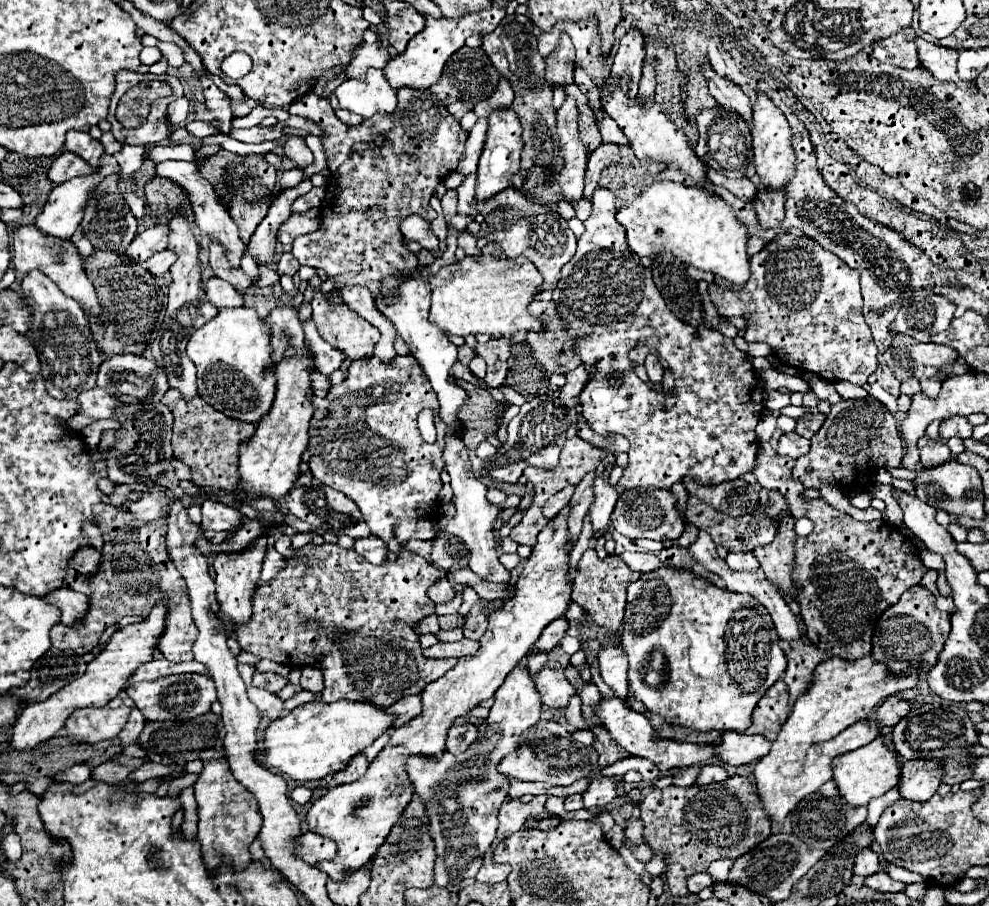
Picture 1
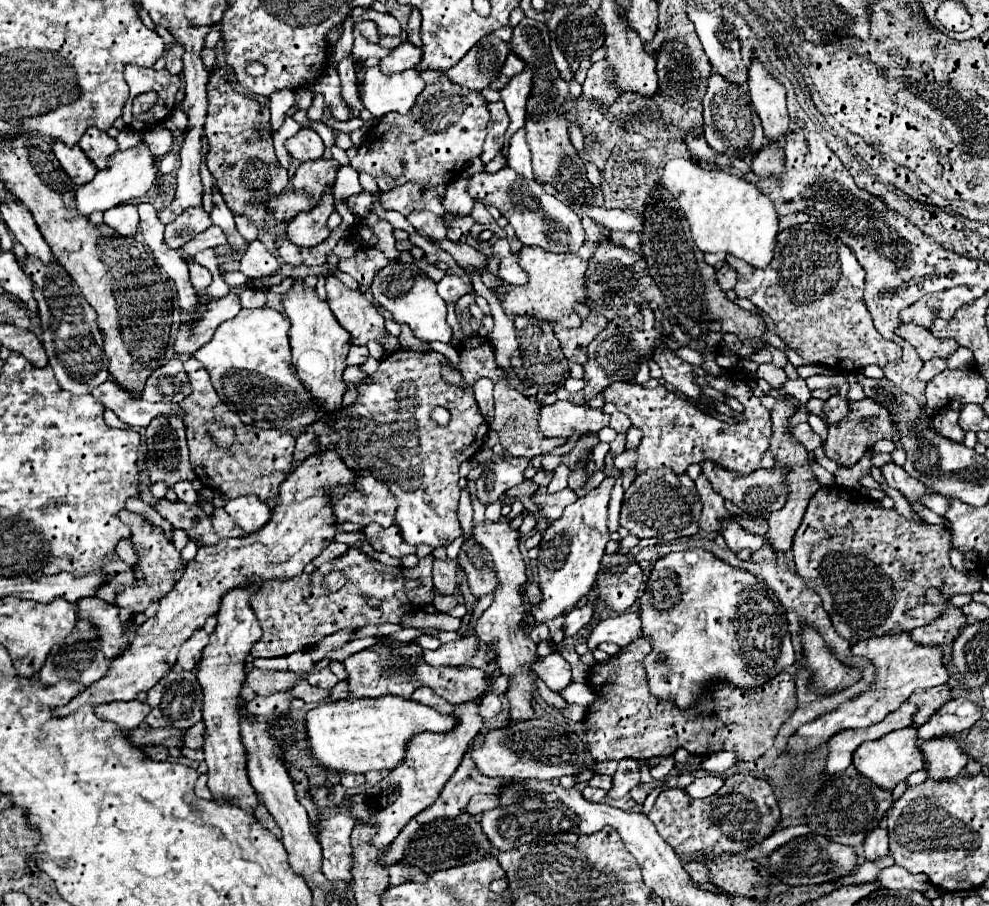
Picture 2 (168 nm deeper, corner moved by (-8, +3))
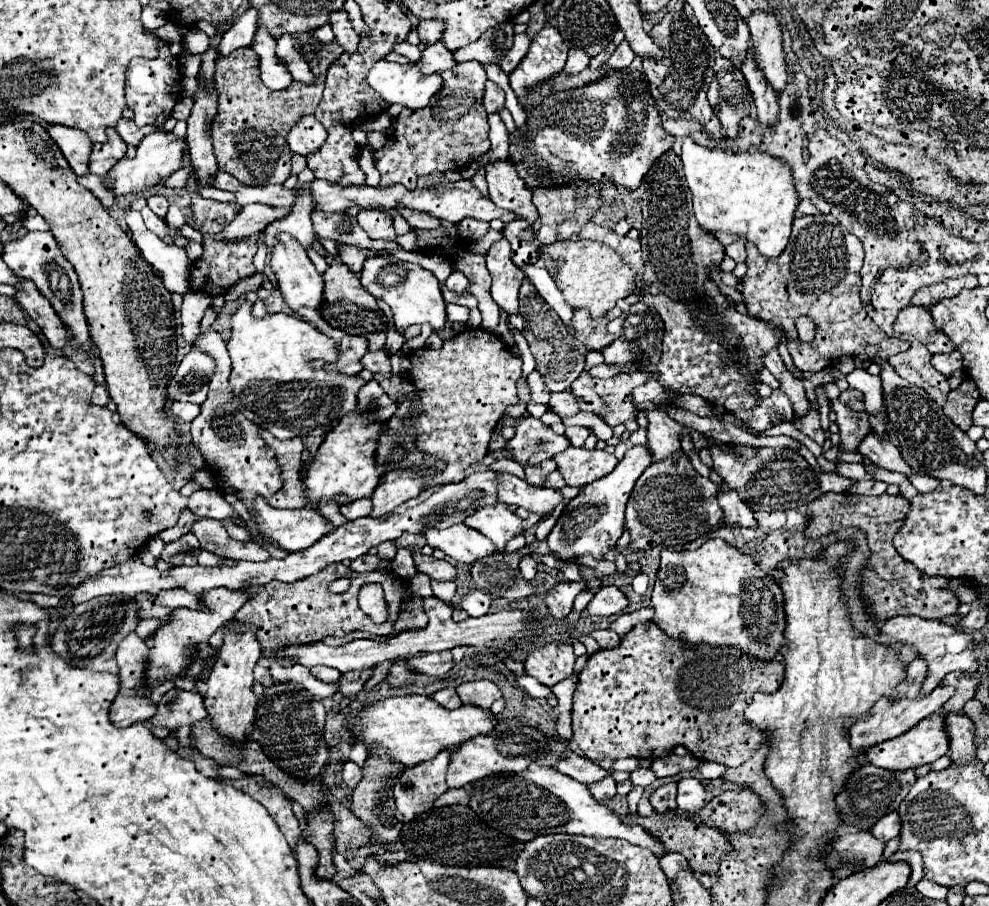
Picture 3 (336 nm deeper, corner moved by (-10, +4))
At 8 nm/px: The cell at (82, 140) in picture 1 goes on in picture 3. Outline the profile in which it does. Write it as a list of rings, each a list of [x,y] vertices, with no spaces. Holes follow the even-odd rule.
[[[115,129],[107,131],[109,141],[105,145],[95,143],[93,151],[91,151],[91,159],[89,159],[89,171],[95,175],[107,175],[111,171],[111,167],[125,157],[127,153],[127,143],[119,137],[119,133]]]

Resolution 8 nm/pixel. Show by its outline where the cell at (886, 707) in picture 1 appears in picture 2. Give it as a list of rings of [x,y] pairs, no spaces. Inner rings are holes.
[[[945,684],[911,694],[907,702],[917,706],[917,712],[913,714],[913,724],[911,726],[921,726],[923,722],[927,722],[927,718],[935,710],[939,710],[939,706],[943,706],[943,702],[949,702],[949,700],[951,700],[951,696],[949,696],[949,688]]]

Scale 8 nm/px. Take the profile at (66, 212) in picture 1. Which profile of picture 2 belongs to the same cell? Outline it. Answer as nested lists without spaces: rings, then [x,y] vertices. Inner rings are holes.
[[[139,142],[139,146],[129,148],[125,152],[117,150],[111,154],[107,168],[99,170],[91,182],[77,186],[75,206],[77,206],[79,214],[83,214],[83,216],[89,216],[93,212],[105,212],[111,206],[117,206],[117,204],[123,204],[131,198],[143,196],[151,188],[151,184],[155,182],[155,176],[157,176],[155,160],[143,142]]]

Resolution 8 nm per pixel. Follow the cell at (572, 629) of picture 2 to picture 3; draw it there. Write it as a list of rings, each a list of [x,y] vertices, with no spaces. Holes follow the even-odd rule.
[[[601,587],[581,615],[583,617],[587,617],[587,615],[605,615],[605,617],[619,615],[627,609],[627,605],[629,605],[629,599],[617,587]]]

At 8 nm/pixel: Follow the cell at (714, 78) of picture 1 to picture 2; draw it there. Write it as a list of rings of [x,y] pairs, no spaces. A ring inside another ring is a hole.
[[[689,6],[687,14],[695,24],[695,32],[717,74],[721,74],[727,82],[745,86],[747,70],[741,64],[741,46],[737,36],[725,30],[723,20],[715,12],[707,12],[699,6]]]

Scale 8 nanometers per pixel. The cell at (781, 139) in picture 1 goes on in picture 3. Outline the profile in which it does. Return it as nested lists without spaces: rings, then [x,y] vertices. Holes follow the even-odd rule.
[[[753,11],[747,17],[751,29],[751,45],[755,49],[755,61],[765,71],[765,77],[779,93],[785,87],[785,51],[781,37],[781,21],[767,11]]]

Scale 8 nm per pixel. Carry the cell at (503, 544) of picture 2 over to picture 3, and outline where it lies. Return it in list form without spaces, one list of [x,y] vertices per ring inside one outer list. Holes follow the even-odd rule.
[[[497,503],[477,509],[471,517],[465,519],[465,525],[489,537],[499,551],[505,551],[505,543],[511,537],[519,535],[523,529],[531,529],[541,519],[543,515],[539,513],[531,513],[527,519],[519,519],[515,513],[509,511],[505,503]]]

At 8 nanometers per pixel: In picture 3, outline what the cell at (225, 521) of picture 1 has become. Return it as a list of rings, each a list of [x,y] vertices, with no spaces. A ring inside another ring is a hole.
[[[257,497],[253,521],[261,533],[273,537],[285,551],[301,551],[331,533],[329,521],[317,509],[275,509]]]

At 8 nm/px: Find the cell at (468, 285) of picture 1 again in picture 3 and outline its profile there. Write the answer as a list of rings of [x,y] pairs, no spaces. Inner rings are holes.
[[[559,241],[547,247],[539,249],[541,255],[551,255],[561,263],[559,275],[557,275],[557,287],[565,295],[565,301],[573,305],[573,309],[589,309],[591,317],[601,317],[609,309],[615,307],[615,303],[631,293],[637,293],[637,271],[629,267],[623,257],[599,241]]]

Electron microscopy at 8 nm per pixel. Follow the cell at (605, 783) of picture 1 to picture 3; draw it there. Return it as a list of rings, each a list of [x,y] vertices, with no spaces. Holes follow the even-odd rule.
[[[635,769],[635,771],[631,773],[631,777],[629,777],[629,779],[633,781],[633,785],[647,787],[647,785],[651,785],[657,777],[655,777],[655,773],[653,773],[651,769]]]

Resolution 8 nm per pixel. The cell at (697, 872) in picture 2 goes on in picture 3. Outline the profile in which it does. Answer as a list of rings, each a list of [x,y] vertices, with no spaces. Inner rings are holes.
[[[665,853],[665,855],[659,859],[659,867],[665,871],[667,879],[673,881],[673,877],[675,877],[681,869],[685,869],[685,867],[689,867],[689,865],[687,865],[687,859],[681,857],[681,853]]]

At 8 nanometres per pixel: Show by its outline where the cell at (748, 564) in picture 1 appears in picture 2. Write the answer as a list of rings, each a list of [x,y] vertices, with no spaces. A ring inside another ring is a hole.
[[[727,522],[727,526],[721,526],[721,534],[723,534],[723,538],[725,538],[725,542],[727,542],[727,546],[733,550],[733,552],[741,552],[741,550],[751,550],[751,552],[755,552],[755,550],[759,550],[761,546],[763,546],[763,542],[765,542],[765,538],[763,536],[751,536],[751,534],[747,534],[737,522]]]

